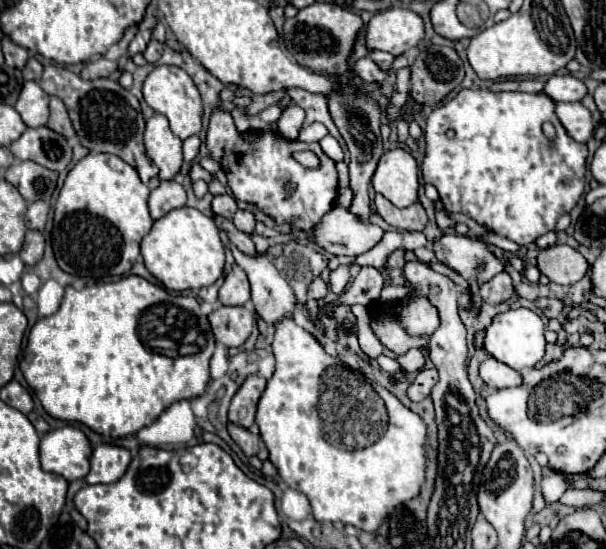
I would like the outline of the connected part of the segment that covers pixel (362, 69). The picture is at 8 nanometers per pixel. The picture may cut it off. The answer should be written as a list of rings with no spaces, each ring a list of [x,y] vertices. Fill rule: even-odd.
[[[363,57],[353,65],[353,73],[357,73],[361,79],[365,79],[367,83],[383,83],[387,79],[387,71],[373,61],[371,57]]]

